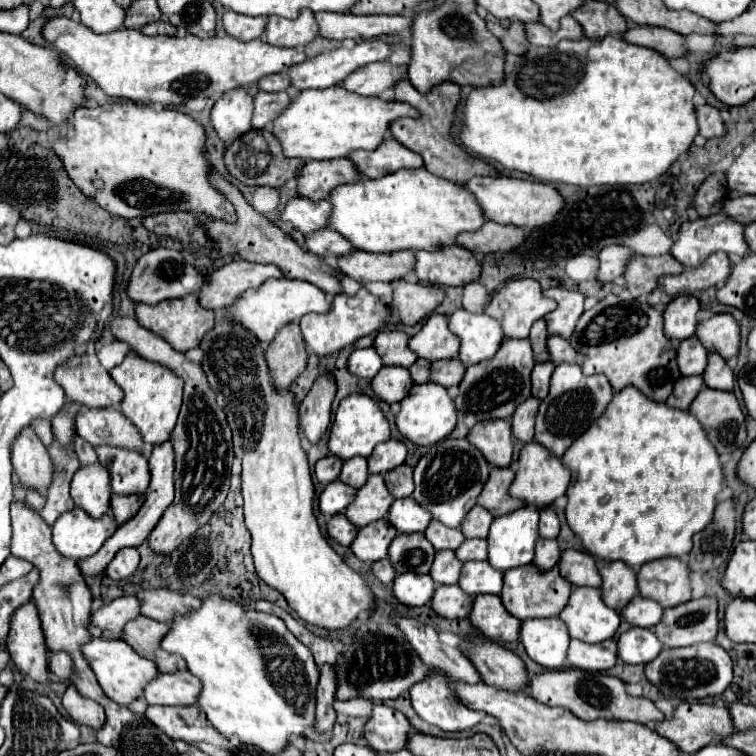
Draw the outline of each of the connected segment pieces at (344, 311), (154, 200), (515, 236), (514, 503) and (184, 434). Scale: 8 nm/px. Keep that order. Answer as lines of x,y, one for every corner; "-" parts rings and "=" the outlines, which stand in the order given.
360,288
356,296
348,294
338,294
332,302
332,310
326,314
306,314
300,320
302,336
310,350
318,356
328,356
332,352
342,350
344,346
354,344
358,338
368,336
372,332
378,332
382,326
386,326
386,320
390,318
392,310
388,304
384,304
378,296
370,294
366,288
=
134,102
104,104
96,108
80,108
72,114
76,136
56,140
54,150
62,158
72,182
96,204
114,216
146,218
160,212
192,212
224,222
236,220
236,210
222,192
210,184
210,160
206,150
206,130
188,114
170,108
152,108
=
486,222
478,232
464,232
458,236
458,244
468,248
474,254
492,254
492,252
512,252
524,244
524,228
504,226
496,222
=
492,468
490,478
486,480
476,502
484,506
492,516
504,516
508,512
514,512
516,508
526,506
522,500
508,496
512,480
514,480
512,468
=
116,318
112,322
112,332
118,340
124,340
134,352
172,368
186,382
184,404
178,416
178,424
170,436
176,452
176,498
148,536
148,546
152,548
152,552
170,554
186,538
196,534
198,528
202,528
226,500
230,488
230,468
234,460
232,434
224,412
216,404
216,394
212,392
212,388
208,388
200,364
186,360
184,354
176,352
166,340
160,340
156,334
142,328
134,318

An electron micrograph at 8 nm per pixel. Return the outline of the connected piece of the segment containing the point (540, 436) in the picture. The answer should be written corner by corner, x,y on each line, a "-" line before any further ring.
560,364
556,366
550,380
550,394
542,400
538,416
536,416
536,436
534,440
548,448
558,458
568,450
568,446
588,430
588,426
604,412
614,392
608,384
608,378
584,376
578,364

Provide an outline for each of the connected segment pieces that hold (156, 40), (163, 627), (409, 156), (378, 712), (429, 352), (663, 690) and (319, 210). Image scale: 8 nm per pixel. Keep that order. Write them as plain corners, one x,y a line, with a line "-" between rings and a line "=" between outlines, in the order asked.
54,18
46,24
44,36
56,42
56,50
114,98
128,98
134,102
152,102
162,106
180,106
194,96
208,98
214,92
222,94
236,86
254,84
264,76
282,72
292,64
306,60
304,52
292,48
272,46
262,40
240,42
232,36
198,38
186,34
184,38
144,36
140,30
116,30
112,34
94,34
84,24
68,18
=
138,616
136,620
126,624
124,642
128,642
140,656
152,660
160,672
188,670
186,662
180,656
168,654
160,648
160,642
168,634
168,630
170,630
170,624
166,624
166,622
=
388,136
384,144
372,152
366,150
356,150
348,156
360,172
368,178
380,178
386,174
392,174
400,168
420,168
422,166
422,156
412,152
410,148
402,146
398,140
=
380,704
374,706
374,712
366,722
364,738
376,752
398,752
406,748
410,730
412,724
402,712
=
432,314
422,330
408,340
408,348
418,356
430,362
456,358
460,342
452,332
448,332
448,318
440,314
=
702,642
686,648
664,648
660,656
644,666
646,678
666,698
700,700
706,696
720,696
732,682
732,660
724,648
714,642
=
294,198
280,212
280,220
292,222
294,228
300,230
302,234
312,234
328,226
330,214
332,214
332,206
328,200
314,202
308,198

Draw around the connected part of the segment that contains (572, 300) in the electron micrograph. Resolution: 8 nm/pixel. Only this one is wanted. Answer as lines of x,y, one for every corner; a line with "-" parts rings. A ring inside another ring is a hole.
548,288
544,290
544,296
556,300
558,304
556,310
546,316
548,334
570,338
578,318
584,312
584,296
576,290
564,290
564,288

